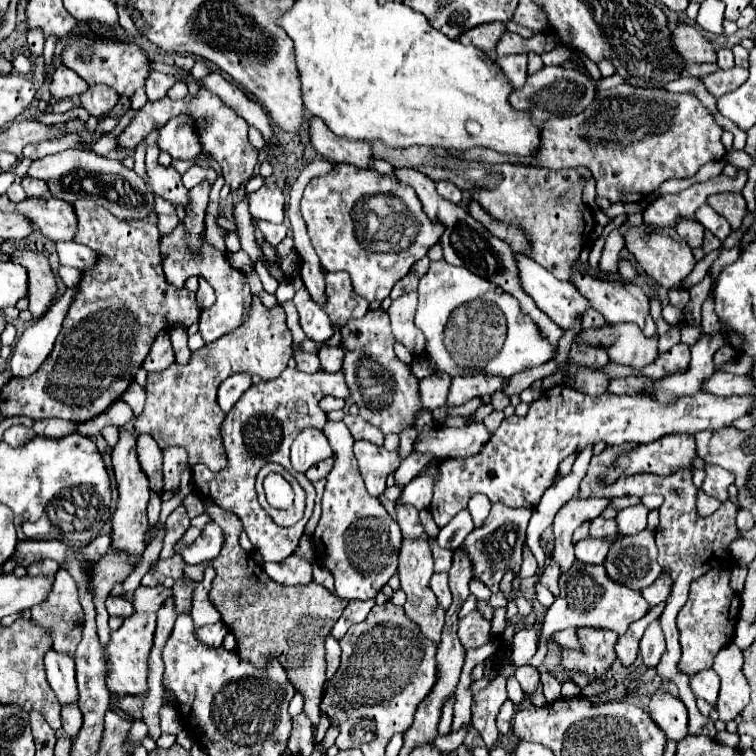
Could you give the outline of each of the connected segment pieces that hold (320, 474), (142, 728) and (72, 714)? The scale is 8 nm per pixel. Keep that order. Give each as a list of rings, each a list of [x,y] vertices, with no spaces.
[[[334,454],[328,459],[317,463],[306,471],[306,476],[312,483],[319,479],[325,478],[331,471],[334,464]]]
[[[134,719],[134,721],[132,721],[132,729],[130,729],[130,733],[128,733],[130,747],[132,747],[134,743],[140,745],[146,737],[148,737],[148,725],[146,725],[142,719]]]
[[[64,705],[62,707],[62,729],[70,739],[76,739],[82,727],[82,713],[78,705]]]

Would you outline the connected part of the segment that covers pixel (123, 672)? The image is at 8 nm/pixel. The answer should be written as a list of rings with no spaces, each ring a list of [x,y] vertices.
[[[132,613],[132,617],[124,619],[118,631],[112,631],[112,639],[108,645],[110,653],[110,669],[108,669],[108,689],[118,695],[146,695],[148,691],[148,657],[154,643],[156,631],[156,613]]]

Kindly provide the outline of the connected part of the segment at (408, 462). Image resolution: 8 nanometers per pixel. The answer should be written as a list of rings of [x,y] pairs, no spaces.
[[[413,451],[407,458],[402,460],[402,463],[394,473],[395,484],[400,486],[407,485],[432,459],[433,455],[430,455],[430,453]]]

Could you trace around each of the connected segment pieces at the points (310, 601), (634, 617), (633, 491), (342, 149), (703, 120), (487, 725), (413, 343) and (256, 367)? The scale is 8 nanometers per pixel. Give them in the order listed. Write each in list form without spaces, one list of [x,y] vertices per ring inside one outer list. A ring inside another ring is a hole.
[[[204,499],[204,509],[214,519],[226,535],[224,549],[212,561],[198,565],[186,565],[186,577],[194,581],[202,581],[206,565],[216,569],[216,577],[212,581],[210,599],[222,613],[222,621],[230,627],[230,631],[238,639],[238,653],[244,661],[252,661],[256,669],[266,669],[268,659],[278,659],[286,669],[288,679],[292,681],[294,689],[304,697],[304,715],[312,721],[316,731],[320,721],[320,697],[324,691],[326,681],[326,651],[324,651],[324,637],[330,633],[338,617],[348,605],[348,599],[340,599],[338,595],[330,593],[324,585],[308,583],[300,587],[286,587],[274,583],[260,565],[256,565],[248,553],[240,547],[238,539],[244,531],[242,521],[234,515],[216,505],[212,499]]]
[[[576,561],[566,573],[560,577],[560,595],[556,597],[554,605],[544,615],[544,627],[540,633],[540,643],[536,655],[530,659],[530,665],[540,667],[546,653],[548,653],[548,639],[552,633],[568,629],[568,627],[596,627],[596,629],[612,629],[618,635],[626,633],[628,625],[642,619],[648,613],[648,603],[630,587],[624,587],[608,577],[604,565],[588,565]]]
[[[624,443],[624,445],[608,445],[600,455],[594,455],[588,467],[586,477],[580,483],[580,491],[578,497],[580,499],[588,499],[588,497],[624,497],[624,495],[646,495],[646,493],[656,493],[664,497],[664,503],[660,505],[660,525],[656,529],[656,545],[658,545],[658,563],[664,569],[662,573],[672,581],[672,589],[670,595],[666,599],[666,607],[660,615],[660,627],[666,635],[666,653],[662,655],[656,671],[662,679],[670,679],[672,683],[678,685],[680,691],[680,699],[682,703],[688,707],[688,715],[690,715],[690,735],[708,735],[714,737],[716,729],[714,723],[710,721],[710,717],[704,717],[702,713],[698,713],[696,707],[696,699],[692,695],[692,691],[688,689],[688,675],[678,671],[678,661],[680,661],[680,643],[678,643],[678,627],[676,627],[676,615],[682,609],[682,605],[688,599],[688,587],[690,583],[708,573],[712,569],[710,559],[714,555],[712,547],[714,545],[724,545],[726,543],[726,567],[732,565],[732,555],[730,555],[730,543],[734,539],[740,537],[740,531],[736,527],[736,515],[738,515],[738,505],[732,501],[726,501],[718,511],[714,513],[714,517],[698,517],[696,502],[698,497],[698,489],[692,483],[692,473],[690,471],[680,471],[674,475],[654,475],[654,473],[638,473],[638,475],[622,475],[618,477],[614,483],[606,483],[604,475],[608,473],[608,469],[612,469],[614,461],[626,453],[636,449],[636,443]],[[676,491],[680,491],[680,497],[676,495]]]
[[[316,117],[310,121],[310,135],[314,149],[332,163],[350,163],[360,169],[370,169],[374,161],[372,145],[368,141],[348,141],[338,137]]]
[[[624,83],[600,91],[596,105],[592,105],[592,109],[584,109],[584,113],[578,113],[576,117],[562,117],[542,123],[542,147],[532,165],[546,169],[566,169],[578,165],[588,167],[596,179],[596,191],[600,197],[606,197],[612,203],[638,203],[662,181],[670,177],[694,177],[702,165],[720,161],[726,155],[720,141],[722,131],[724,129],[716,123],[714,115],[696,95],[670,93],[664,89],[636,89]]]
[[[496,675],[490,685],[474,695],[472,705],[472,725],[480,731],[486,747],[492,751],[498,747],[498,727],[496,727],[496,715],[500,711],[500,705],[506,701],[506,679],[502,675]]]
[[[404,293],[392,301],[388,315],[392,321],[392,333],[398,343],[402,343],[414,357],[426,353],[426,339],[420,329],[414,325],[414,311],[418,305],[418,293]]]
[[[255,270],[247,275],[252,292],[252,303],[246,323],[194,351],[188,365],[172,365],[160,373],[148,373],[146,381],[146,405],[144,411],[136,417],[136,431],[150,433],[160,449],[170,445],[186,447],[188,463],[204,463],[212,471],[220,471],[226,465],[224,449],[220,445],[220,425],[224,421],[224,411],[216,403],[216,391],[220,383],[238,373],[248,371],[262,379],[274,379],[280,375],[292,355],[292,335],[286,325],[286,313],[282,307],[268,309],[258,294],[264,291],[262,282]]]

